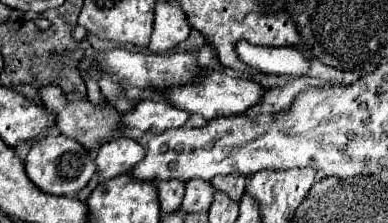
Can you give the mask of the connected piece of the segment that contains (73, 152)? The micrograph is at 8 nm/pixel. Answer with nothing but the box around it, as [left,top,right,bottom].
[25,135,95,197]

